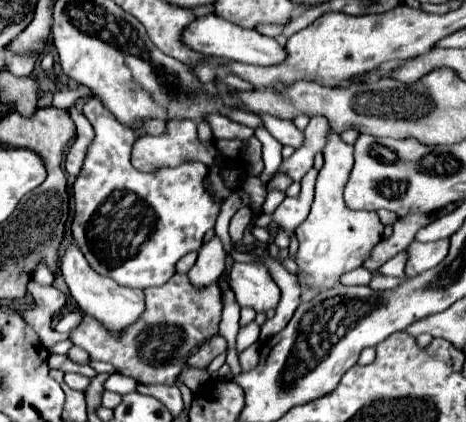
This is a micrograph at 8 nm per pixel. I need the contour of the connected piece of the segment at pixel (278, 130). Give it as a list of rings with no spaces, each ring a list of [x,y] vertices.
[[[259,112],[257,114],[261,120],[263,120],[263,126],[269,130],[269,134],[279,140],[283,146],[289,145],[293,148],[297,146],[303,146],[303,130],[297,130],[293,120],[281,120],[273,114],[265,114],[265,112]]]

